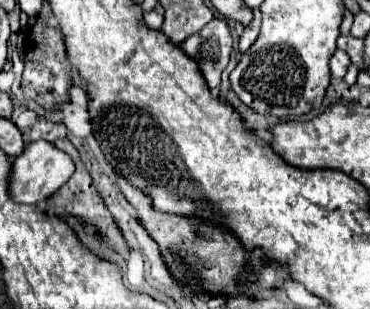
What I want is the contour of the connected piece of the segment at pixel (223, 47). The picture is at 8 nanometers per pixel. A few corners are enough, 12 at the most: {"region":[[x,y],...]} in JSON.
{"region":[[214,18],[182,44],[216,92],[228,66],[232,36]]}

